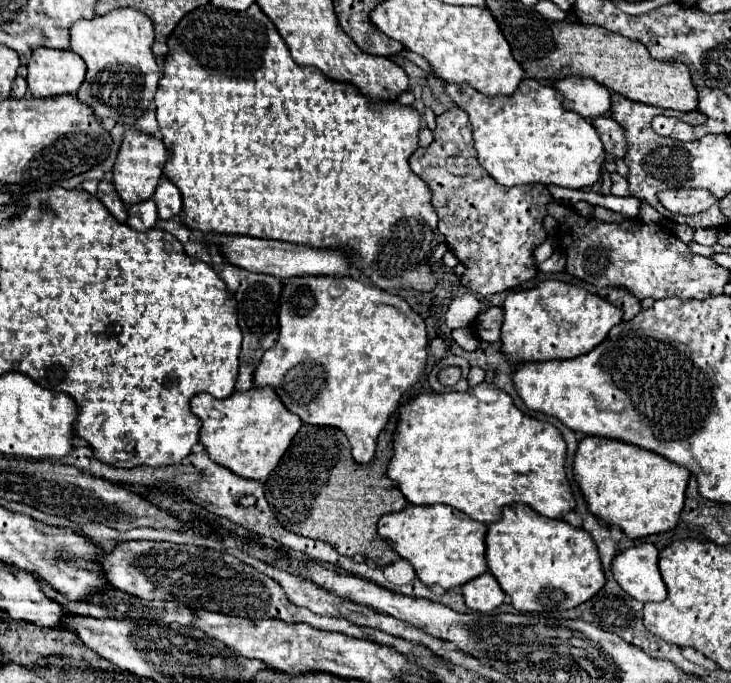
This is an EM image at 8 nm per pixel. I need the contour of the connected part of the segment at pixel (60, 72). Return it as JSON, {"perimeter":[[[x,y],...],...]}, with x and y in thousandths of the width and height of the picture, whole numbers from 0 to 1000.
{"perimeter":[[[52,69],[38,89],[38,130],[44,142],[77,142],[104,139],[115,119],[118,95],[109,81],[96,72],[79,75],[68,69]]]}

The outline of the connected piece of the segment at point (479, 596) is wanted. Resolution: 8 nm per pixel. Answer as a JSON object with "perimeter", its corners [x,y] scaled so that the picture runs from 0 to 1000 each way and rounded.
{"perimeter":[[[662,839],[646,851],[640,851],[635,859],[635,880],[643,892],[657,898],[670,898],[681,892],[689,883],[692,868],[681,857],[679,845],[673,839]]]}

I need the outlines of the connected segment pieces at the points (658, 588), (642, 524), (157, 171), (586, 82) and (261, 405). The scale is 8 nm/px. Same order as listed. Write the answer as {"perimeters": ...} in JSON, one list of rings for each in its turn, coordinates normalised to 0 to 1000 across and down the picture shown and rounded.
{"perimeters":[[[[884,792],[865,798],[840,816],[840,848],[865,877],[878,883],[911,877],[911,857],[900,836],[900,816],[903,804]]],[[[804,637],[791,652],[785,698],[793,707],[804,745],[815,757],[832,769],[851,772],[862,789],[873,789],[925,772],[936,742],[936,719],[944,690],[900,663],[876,657],[873,652]]],[[[183,189],[172,192],[167,201],[167,212],[164,212],[159,239],[156,239],[156,274],[164,286],[164,291],[172,300],[202,294],[211,286],[213,271],[222,262],[222,247],[224,247],[227,233],[230,233],[230,218],[219,204],[213,204],[211,198],[183,192]]],[[[769,113],[752,119],[772,139],[772,157],[810,177],[818,168],[834,168],[834,136],[826,124],[799,113]]],[[[345,567],[342,572],[320,572],[309,584],[295,584],[285,575],[265,578],[260,587],[265,608],[276,616],[274,646],[282,654],[290,675],[317,687],[323,695],[339,701],[364,701],[383,678],[386,666],[397,654],[397,646],[413,625],[413,613],[394,605],[383,593],[383,581],[372,567]]]]}

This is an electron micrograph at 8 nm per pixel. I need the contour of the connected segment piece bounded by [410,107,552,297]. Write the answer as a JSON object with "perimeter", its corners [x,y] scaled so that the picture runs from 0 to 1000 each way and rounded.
{"perimeter":[[[618,157],[607,163],[602,171],[596,171],[594,206],[585,215],[575,215],[561,230],[561,245],[591,277],[591,300],[594,300],[594,309],[599,312],[599,335],[610,347],[616,367],[637,391],[637,400],[629,406],[632,417],[665,435],[689,423],[700,423],[733,403],[728,365],[747,350],[741,321],[747,315],[747,300],[755,294],[755,288],[744,271],[689,274],[673,265],[665,247],[654,239],[654,227],[651,227],[648,204],[643,192],[646,186],[637,163],[632,163],[629,157]]]}

